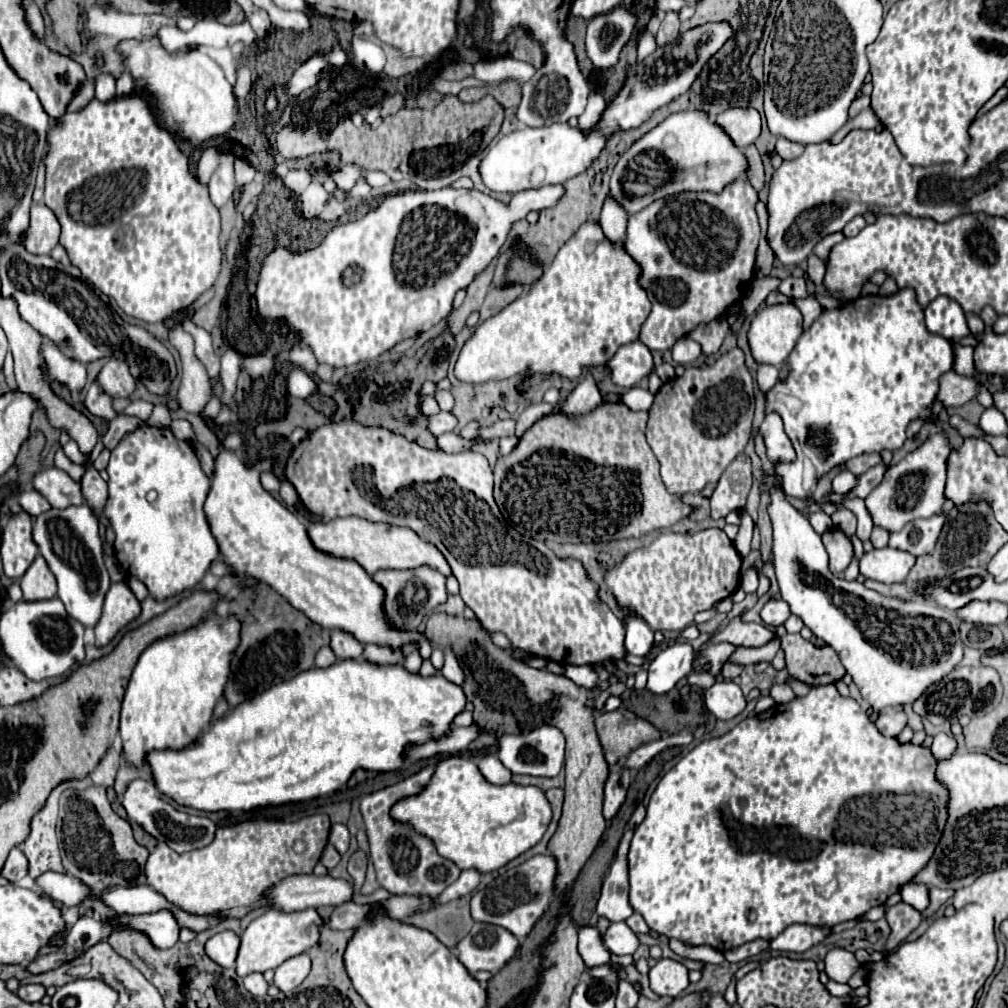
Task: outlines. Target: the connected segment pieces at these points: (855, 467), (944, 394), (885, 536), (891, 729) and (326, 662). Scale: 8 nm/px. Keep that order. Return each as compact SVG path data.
M867 454L867 456L861 456L861 458L849 460L849 462L845 464L845 468L847 468L849 472L853 472L855 476L859 476L859 474L867 472L869 468L873 468L875 464L881 464L881 456L879 456L879 454Z
M951 370L939 382L941 390L937 394L937 400L943 402L945 406L963 406L977 398L979 384L983 384L983 382L985 382L985 376L979 372L971 378L967 378L967 376L957 374L955 370Z
M875 528L871 534L871 542L875 548L885 548L889 542L889 532L885 528Z
M883 710L875 724L883 736L899 736L907 726L907 714L903 710Z
M329 646L321 648L321 652L319 652L317 658L315 658L315 666L319 666L319 668L327 668L327 666L331 666L333 662L335 662L335 654L333 654L333 650L331 650Z

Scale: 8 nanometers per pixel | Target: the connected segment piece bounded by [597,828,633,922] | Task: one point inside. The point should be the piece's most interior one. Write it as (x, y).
(614, 905)

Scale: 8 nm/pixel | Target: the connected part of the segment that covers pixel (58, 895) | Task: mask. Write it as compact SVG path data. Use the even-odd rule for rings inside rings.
M45 872L35 880L35 884L53 900L63 902L67 906L64 919L68 925L73 925L78 919L77 904L89 900L89 888L69 874Z

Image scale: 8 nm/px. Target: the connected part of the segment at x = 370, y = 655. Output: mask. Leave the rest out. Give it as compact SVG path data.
M368 644L365 646L363 657L373 664L395 664L395 662L403 662L401 650L393 650L387 646L375 646L375 644Z

